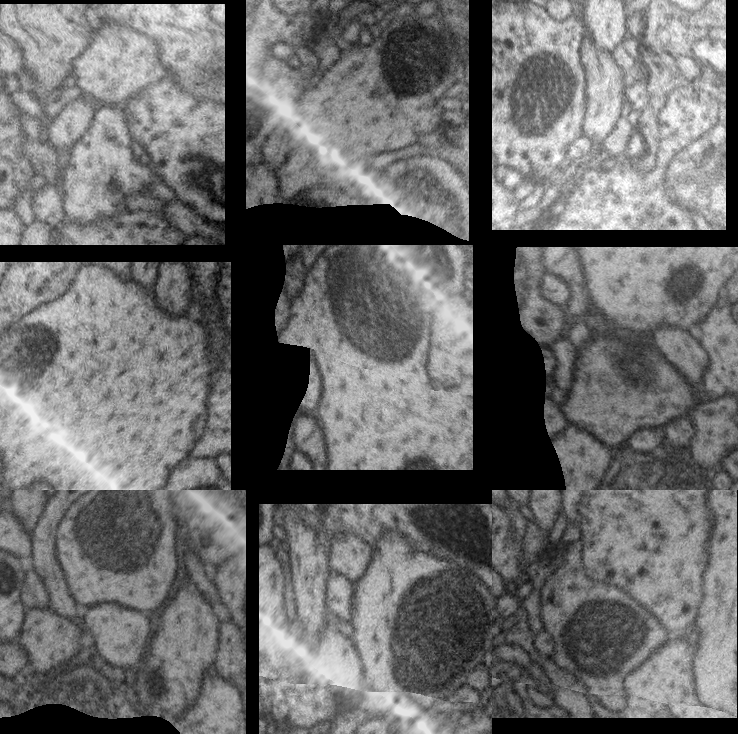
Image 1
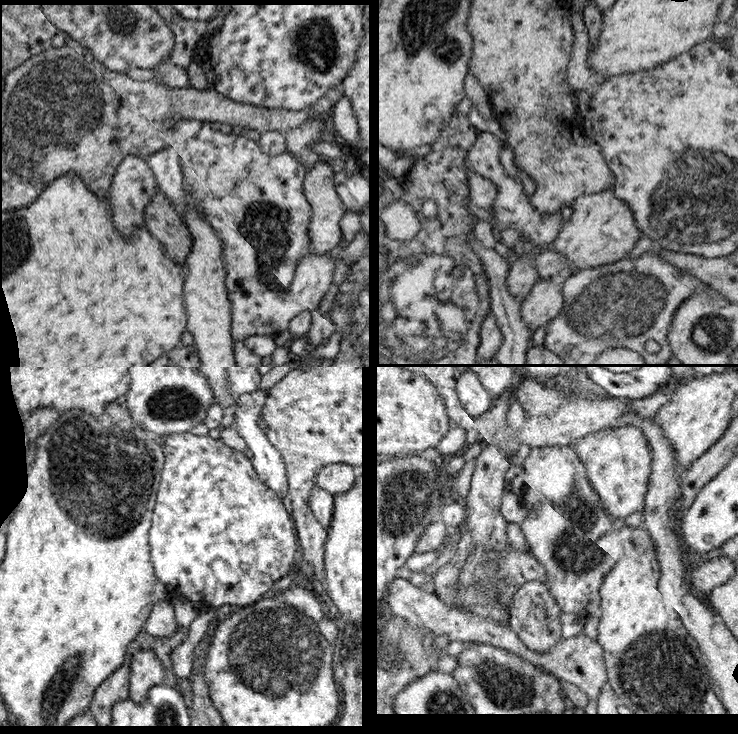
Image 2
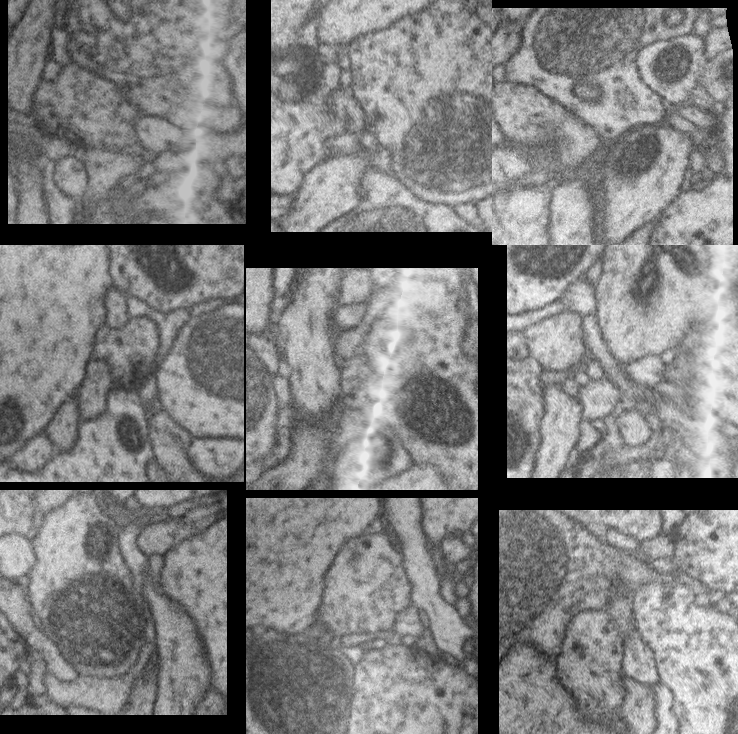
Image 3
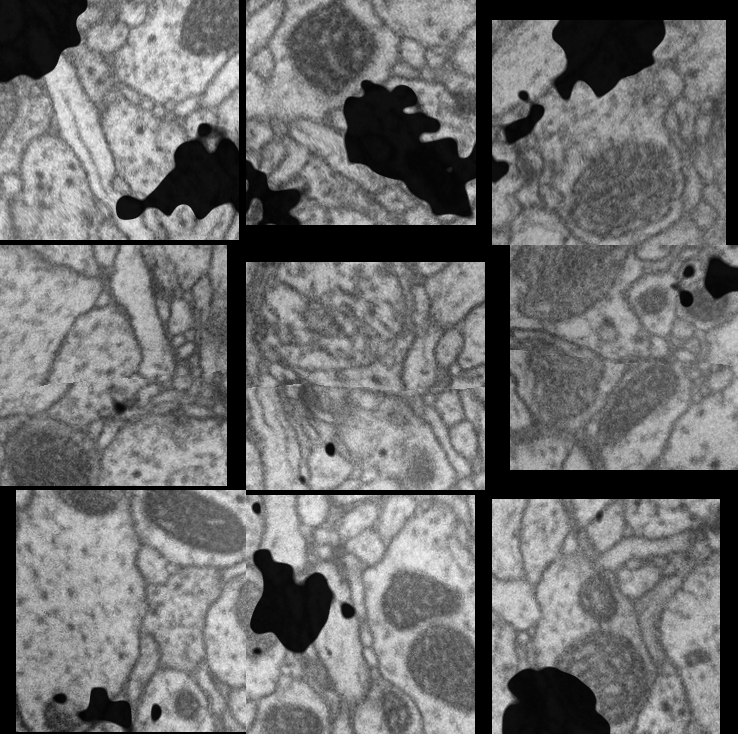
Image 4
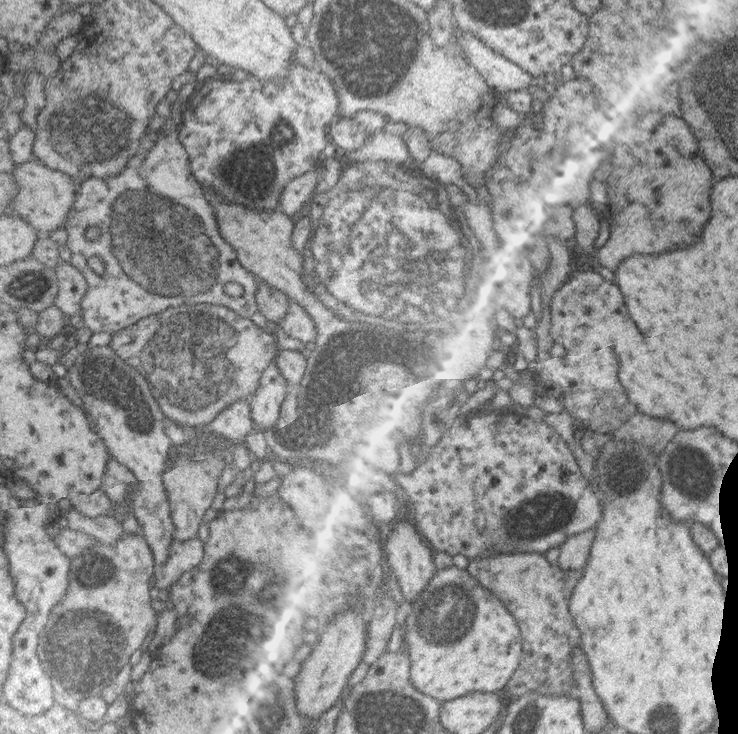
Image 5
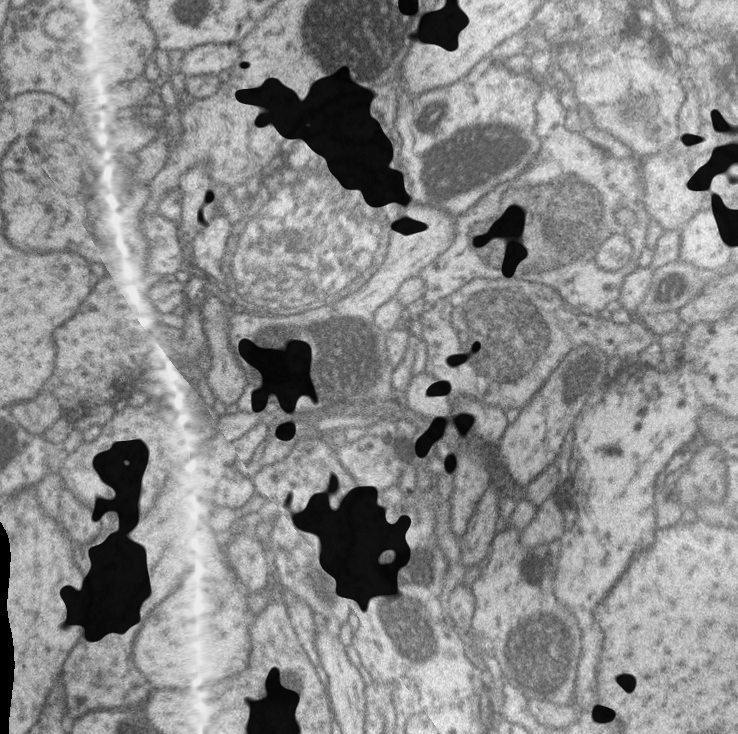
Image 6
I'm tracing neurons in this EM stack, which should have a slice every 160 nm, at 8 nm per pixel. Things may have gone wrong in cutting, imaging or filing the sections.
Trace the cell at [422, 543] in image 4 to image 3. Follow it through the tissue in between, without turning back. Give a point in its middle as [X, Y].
[425, 390]

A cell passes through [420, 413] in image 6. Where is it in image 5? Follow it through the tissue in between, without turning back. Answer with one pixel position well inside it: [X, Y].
[266, 402]

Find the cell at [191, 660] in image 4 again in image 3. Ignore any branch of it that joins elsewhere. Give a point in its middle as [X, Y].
[131, 352]

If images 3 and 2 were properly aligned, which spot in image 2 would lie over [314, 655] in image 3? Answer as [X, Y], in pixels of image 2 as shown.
[112, 450]

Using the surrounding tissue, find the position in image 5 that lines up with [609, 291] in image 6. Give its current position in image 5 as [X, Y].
[106, 307]

